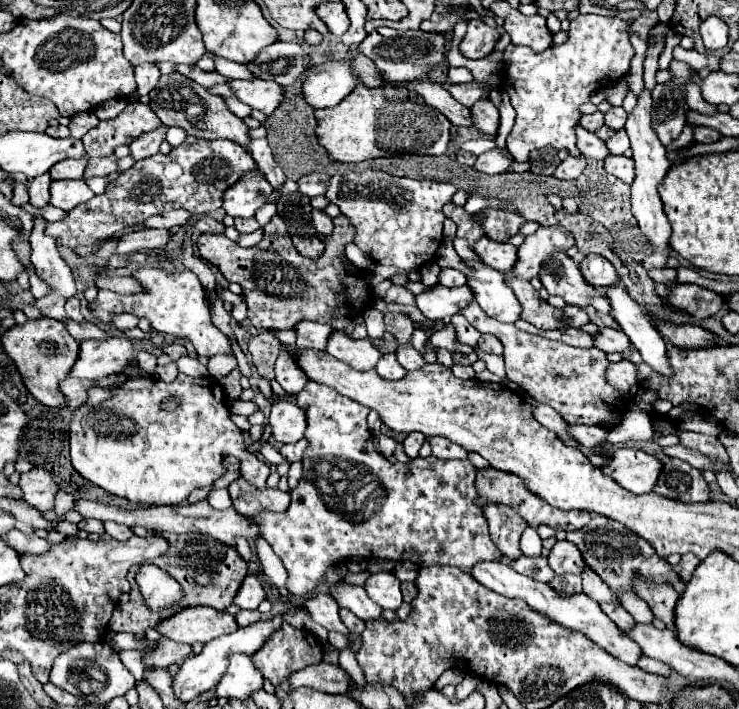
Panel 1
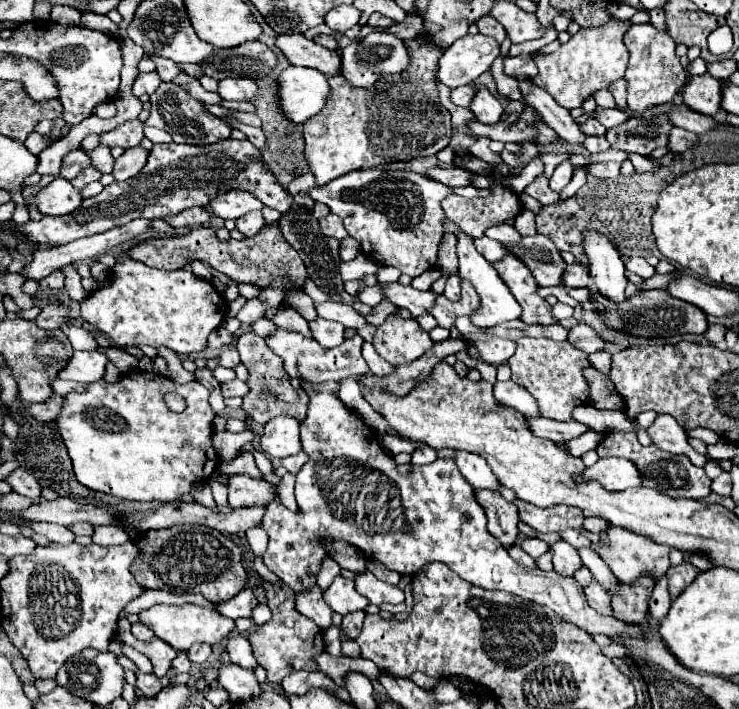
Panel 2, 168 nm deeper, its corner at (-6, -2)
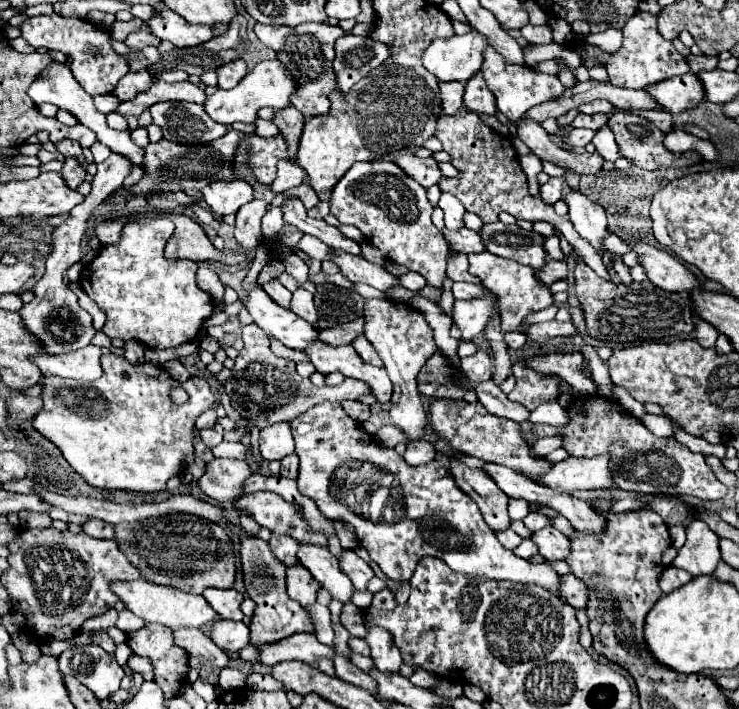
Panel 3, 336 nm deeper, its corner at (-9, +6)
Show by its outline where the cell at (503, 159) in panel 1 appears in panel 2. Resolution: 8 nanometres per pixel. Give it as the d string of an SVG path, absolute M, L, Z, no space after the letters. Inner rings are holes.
M432 167L426 171L426 175L434 181L440 181L442 185L448 185L448 187L466 187L470 185L470 177L474 173L466 171L466 169L458 169L458 167L452 167L452 169L440 169L440 167Z

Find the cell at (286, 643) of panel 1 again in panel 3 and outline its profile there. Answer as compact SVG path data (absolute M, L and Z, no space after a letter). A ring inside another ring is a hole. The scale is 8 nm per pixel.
M241 535L241 561L243 561L243 579L247 597L251 597L257 603L257 609L251 617L249 629L251 629L251 643L253 645L269 645L277 643L293 633L315 633L315 625L311 615L295 601L287 597L285 591L285 565L275 561L269 543L261 541L259 537Z

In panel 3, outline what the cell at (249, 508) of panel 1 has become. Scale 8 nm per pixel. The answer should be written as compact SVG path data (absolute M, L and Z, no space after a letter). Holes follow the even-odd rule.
M213 459L207 465L205 475L199 479L199 487L211 499L219 503L231 503L243 495L243 485L251 475L253 469L245 461Z

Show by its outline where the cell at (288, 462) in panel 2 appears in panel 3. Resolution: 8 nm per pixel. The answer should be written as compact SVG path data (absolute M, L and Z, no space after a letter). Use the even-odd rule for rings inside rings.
M295 453L283 457L281 459L281 475L297 479L297 473L299 473L299 457Z

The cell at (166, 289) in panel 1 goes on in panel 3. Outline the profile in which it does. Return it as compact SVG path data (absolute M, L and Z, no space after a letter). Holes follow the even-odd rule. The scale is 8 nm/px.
M139 217L137 221L129 221L123 227L123 237L115 245L103 245L99 255L83 269L81 287L83 291L99 305L99 309L107 315L103 333L107 337L119 337L123 341L135 339L153 349L175 349L183 343L193 341L201 325L215 311L213 297L205 293L197 285L197 269L195 261L169 261L163 255L163 247L173 234L175 225L167 217Z

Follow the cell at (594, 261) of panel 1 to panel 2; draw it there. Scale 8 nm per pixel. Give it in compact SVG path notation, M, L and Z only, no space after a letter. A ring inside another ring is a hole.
M574 263L574 265L568 265L564 269L564 287L586 287L590 281L590 275L588 275L588 269L582 267L580 263Z

